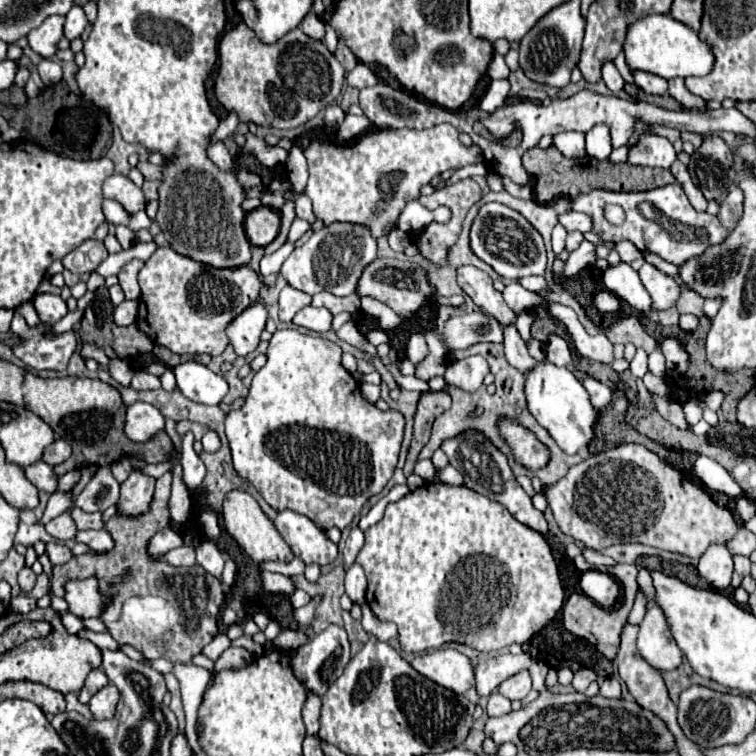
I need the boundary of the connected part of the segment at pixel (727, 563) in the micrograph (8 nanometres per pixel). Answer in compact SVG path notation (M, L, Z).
M711 545L707 553L699 559L699 575L711 583L717 591L723 591L731 585L731 575L733 575L733 559L723 545Z

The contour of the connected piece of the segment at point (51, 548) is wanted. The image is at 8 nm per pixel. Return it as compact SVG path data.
M47 543L45 545L45 553L47 553L47 557L49 557L49 561L53 565L63 565L63 563L67 563L71 559L69 547L59 545L59 543Z

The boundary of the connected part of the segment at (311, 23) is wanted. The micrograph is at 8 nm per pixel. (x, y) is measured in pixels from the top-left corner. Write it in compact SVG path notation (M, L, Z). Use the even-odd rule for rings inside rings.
M313 11L307 13L307 17L301 21L301 29L303 29L303 33L307 33L309 37L315 37L315 39L323 39L323 37L325 37L323 23L321 23L321 19L319 19Z

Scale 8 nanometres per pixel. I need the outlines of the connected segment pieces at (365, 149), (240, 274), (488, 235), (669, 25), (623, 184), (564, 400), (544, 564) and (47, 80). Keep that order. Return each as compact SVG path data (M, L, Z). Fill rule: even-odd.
M447 123L425 131L377 129L363 135L353 145L313 141L305 149L305 157L309 163L309 183L305 193L313 203L315 217L323 219L325 225L335 221L371 225L375 237L385 235L397 225L405 203L419 199L419 189L427 185L433 175L483 163L479 147L461 145L457 129Z
M159 247L147 261L139 273L141 285L141 311L137 317L137 325L143 333L147 333L155 343L171 349L173 353L209 353L221 355L227 347L225 327L235 319L255 297L259 297L259 279L249 265L243 269L207 269L207 265L199 265L189 257L175 253L171 247Z
M487 203L481 207L471 227L471 249L499 275L513 281L527 275L545 275L547 271L547 253L541 233L521 213L501 203Z
M647 15L633 23L627 31L623 49L629 69L643 69L663 79L707 75L715 65L711 45L705 39L699 39L699 35L691 27L675 21L671 15Z
M533 147L523 153L523 167L535 177L535 187L533 195L535 201L539 203L549 203L557 199L559 195L565 197L575 197L579 193L587 193L589 189L607 189L607 191L651 191L657 187L665 187L669 183L675 183L675 177L667 169L649 169L649 167L639 167L639 165L629 165L629 163L611 163L611 161L597 161L589 159L589 155L581 159L567 159L563 157L559 165L561 153L553 153L549 157L549 171L547 171L547 149ZM561 167L561 175L559 175Z
M547 359L541 361L525 373L525 397L531 415L543 429L549 431L549 435L565 453L577 453L581 447L587 447L593 441L593 425L597 411L593 409L585 387L573 375L573 369L557 367Z
M425 483L419 489L405 495L401 501L387 505L383 519L365 531L365 545L357 555L357 563L363 567L367 581L369 581L367 595L365 595L367 605L371 607L375 617L397 625L401 649L411 651L411 653L423 653L429 649L437 649L449 641L465 643L465 645L469 645L477 651L483 651L483 653L491 653L491 651L509 647L513 643L521 645L521 643L529 641L537 631L541 631L555 617L555 613L561 609L563 597L565 597L561 579L559 579L559 571L557 571L557 563L555 563L551 549L549 549L547 541L543 539L543 535L529 529L527 525L519 523L501 503L475 493L475 491L467 489L465 485L455 487L455 485L445 485L445 483Z
M45 59L44 64L40 65L37 66L37 71L46 86L53 86L62 80L63 71L58 62Z

